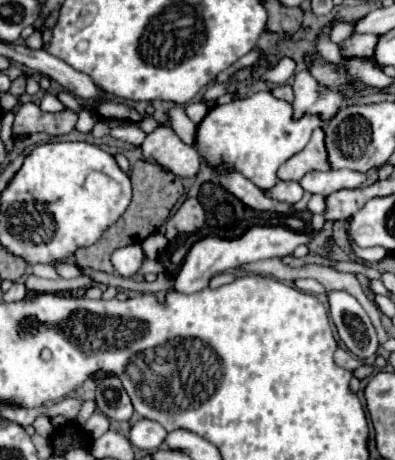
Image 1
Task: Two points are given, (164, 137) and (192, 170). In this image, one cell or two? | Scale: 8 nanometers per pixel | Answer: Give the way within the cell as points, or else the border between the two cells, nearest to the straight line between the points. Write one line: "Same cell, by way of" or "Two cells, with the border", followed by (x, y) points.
Same cell, by way of (178, 156)

